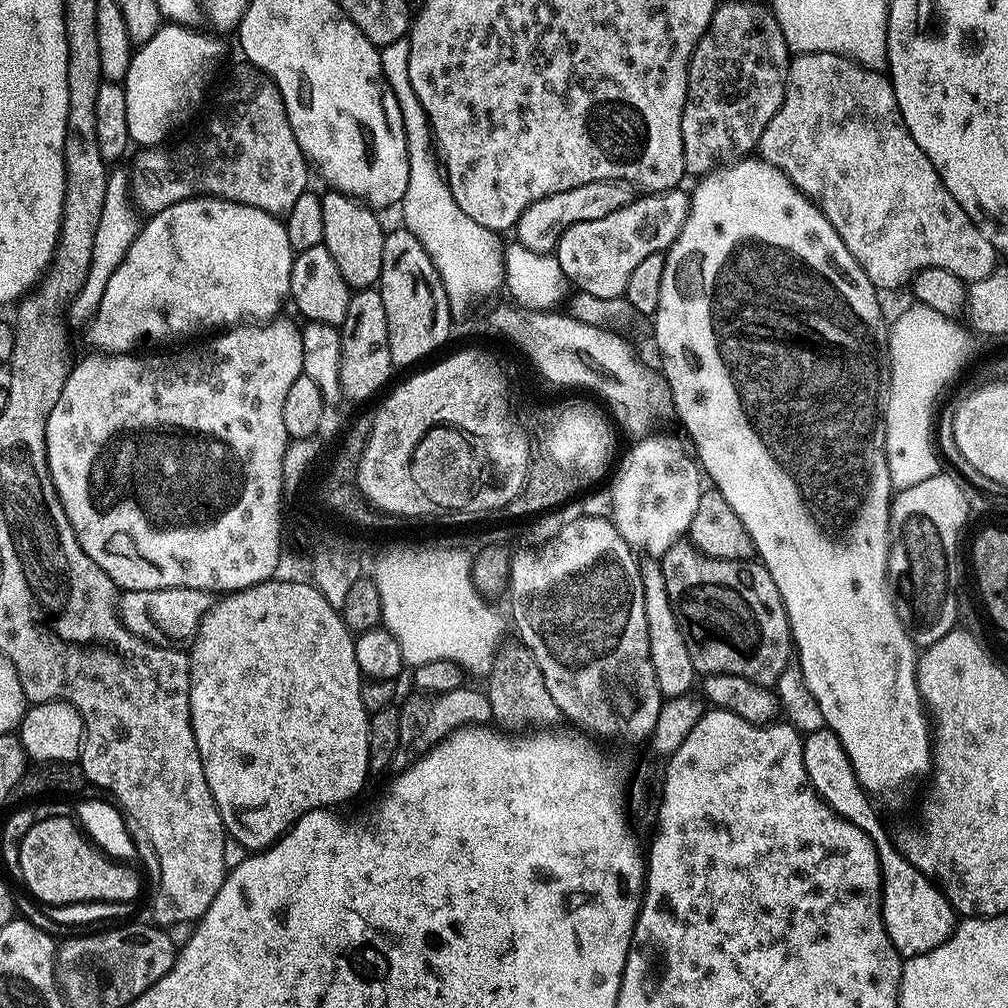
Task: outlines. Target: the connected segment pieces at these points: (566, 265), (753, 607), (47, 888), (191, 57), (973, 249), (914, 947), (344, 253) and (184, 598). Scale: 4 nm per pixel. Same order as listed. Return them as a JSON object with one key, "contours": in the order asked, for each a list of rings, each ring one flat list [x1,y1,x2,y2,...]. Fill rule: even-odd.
{"contours":[[[674,187,669,192,640,194,634,202,630,202,630,206,622,206,622,210,614,210,614,214,606,214,606,218,594,218,594,222,578,222,570,226,570,230,566,230,560,241,556,243,554,253,565,272,569,285,575,286,586,294,594,294,594,298,620,300,626,290,626,282,630,282,630,273,648,255,667,253,670,245,678,238,688,217,690,203,689,193,680,191,679,187]],[[687,542,670,546,670,550,659,557,658,563,661,574,666,578,666,594,670,594,686,650,690,650,690,662,694,662,697,673,734,674,752,684,761,684,763,688,776,686,779,676,787,670,793,659,794,645,784,600,778,594,778,586,774,586,774,578,770,578,768,569,759,562,703,556,694,545]],[[71,815,37,819,30,830,26,830,20,843,18,871,25,886,36,892,40,902,77,904,87,900,105,900,127,905,128,900,140,892,140,876,130,867,106,856]],[[175,22,165,23,150,38,150,42,139,45,133,51,130,70,124,79,124,93,126,94,126,126,130,130,130,141,136,146,160,146,164,139,175,128,180,128,204,104,204,95,208,92,208,83,212,75,220,68,224,60,224,44,211,31,199,32,196,26,185,26]],[[802,52,793,55,788,62,788,88,784,92,784,105,780,107,778,114,774,114,774,118,770,118,758,145,758,156,759,159,772,164,780,172,784,172,786,178,790,178,790,182,803,196,807,196,809,200,814,200,820,205,822,214,826,214,830,226,834,226,834,230,838,230,838,238,842,238,842,242,846,242,846,250,850,250,850,254,854,254,858,266,862,266,866,278,870,278,870,282,878,290,900,288,903,284,905,287,912,277,923,268,950,270,950,274,954,274,960,280,971,282,986,278,998,267,996,247,989,242,986,234,982,234,982,230,978,230,978,226,968,217,966,210,962,210,962,206,958,206,958,202,954,202,954,194,950,194,950,190,946,190,938,170,934,170,930,158,926,158,926,154,922,154,918,142,914,142,910,130,904,125,904,119,894,98,891,79,884,72,876,72,873,68,864,68,849,56,839,56,833,52]],[[887,834,875,841,880,863,880,905,886,934,901,958,926,954,952,937,958,913,934,881,915,868,897,845,896,848,892,845,891,838]],[[325,191,322,202,322,226,324,227,324,248,330,250,338,270,349,289,359,290,379,285,382,274,382,246,386,228,380,225,375,211,367,204,347,196,344,192]],[[167,588,166,590,138,590,124,592,122,596,122,619,136,636,153,642,191,641,200,631,204,616,213,608,211,592,189,588],[168,639,168,640,164,640]]]}

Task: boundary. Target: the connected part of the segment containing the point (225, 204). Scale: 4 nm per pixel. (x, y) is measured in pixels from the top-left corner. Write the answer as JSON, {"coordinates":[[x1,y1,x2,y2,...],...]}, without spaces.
{"coordinates":[[196,196,193,200,183,200,177,204,166,206,160,212,149,215,146,223,141,227,140,233,134,238,126,258,110,274,110,282,106,282,106,290,102,293,102,300,96,312,87,321,88,340,93,344,93,349,104,354,132,354,145,340,148,344,164,344,167,340,176,340,179,336,196,336,199,332,211,333,213,330,227,330,245,322,267,322,281,315,280,307,284,300,289,299,290,270,294,253,290,246,290,238,286,238,284,221,279,216,272,216,266,210,258,210,254,206,235,204,229,200,219,200,216,196]]}

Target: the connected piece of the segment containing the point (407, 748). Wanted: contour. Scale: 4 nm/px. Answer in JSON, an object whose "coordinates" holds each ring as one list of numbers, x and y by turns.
{"coordinates":[[468,687,446,690,446,694,437,696,412,694,405,704,399,705,400,747,403,755,408,755,408,758,419,758,460,729,484,726,492,720,487,691,480,689,479,692,476,688]]}

